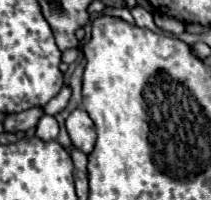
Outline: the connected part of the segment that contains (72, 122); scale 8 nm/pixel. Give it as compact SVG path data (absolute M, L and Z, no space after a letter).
M73 109L65 121L65 127L71 137L71 143L83 153L91 153L91 147L95 145L95 129L91 117L83 109Z

